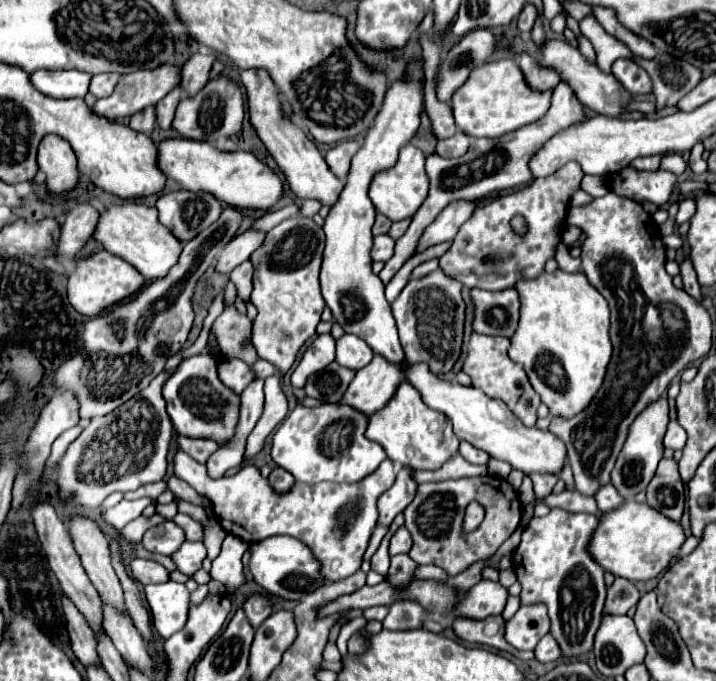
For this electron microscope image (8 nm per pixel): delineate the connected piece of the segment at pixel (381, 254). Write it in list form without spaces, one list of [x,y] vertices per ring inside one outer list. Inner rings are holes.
[[[380,235],[374,239],[374,247],[372,247],[374,261],[388,261],[392,257],[392,251],[394,251],[394,241],[388,235]]]

